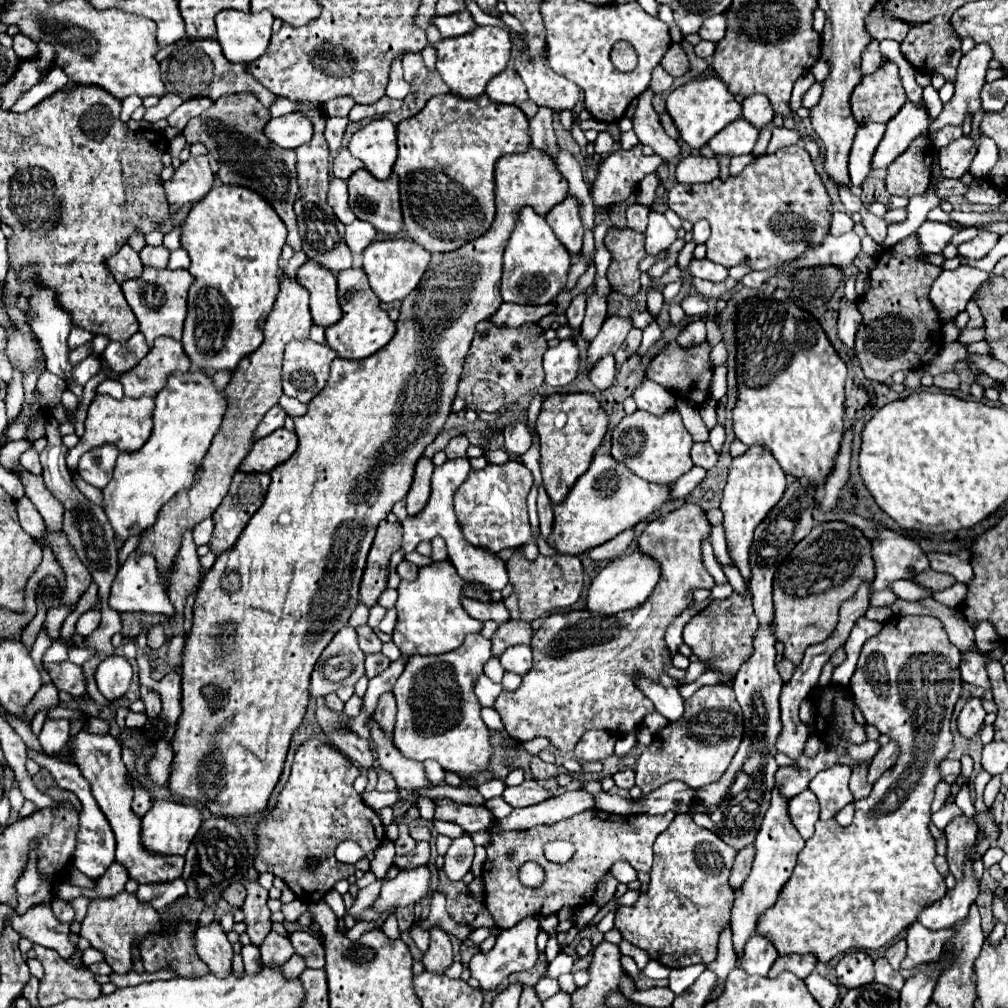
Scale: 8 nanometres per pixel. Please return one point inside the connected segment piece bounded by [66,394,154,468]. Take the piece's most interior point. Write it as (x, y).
(127, 423)

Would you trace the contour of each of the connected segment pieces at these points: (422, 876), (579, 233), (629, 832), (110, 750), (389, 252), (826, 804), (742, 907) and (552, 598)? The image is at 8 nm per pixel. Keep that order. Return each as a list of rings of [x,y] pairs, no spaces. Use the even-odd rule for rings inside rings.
[[[420,866],[414,870],[402,870],[396,878],[382,882],[382,890],[374,900],[372,908],[378,914],[396,910],[398,906],[416,904],[424,898],[430,884],[430,870],[428,866]]]
[[[568,196],[564,202],[554,206],[546,214],[546,222],[570,254],[578,254],[582,250],[584,228],[580,220],[580,202],[576,198]]]
[[[434,798],[436,810],[434,818],[444,822],[454,822],[464,830],[490,830],[490,844],[486,846],[488,860],[482,870],[484,880],[484,906],[492,912],[498,928],[512,928],[526,916],[548,916],[560,912],[564,906],[578,910],[586,904],[592,904],[596,894],[598,880],[612,868],[614,862],[624,860],[636,872],[650,872],[652,868],[652,842],[660,832],[664,832],[674,820],[674,812],[666,812],[660,816],[612,816],[602,810],[586,810],[568,820],[562,820],[552,826],[536,826],[522,832],[504,832],[498,828],[496,818],[484,806],[458,804],[450,798]],[[548,840],[570,840],[576,846],[574,858],[564,864],[544,864],[544,844]],[[508,850],[514,854],[508,856]],[[524,862],[536,862],[546,870],[546,886],[538,890],[524,888],[518,880],[518,868]]]
[[[80,730],[78,736],[70,738],[74,748],[74,760],[86,780],[92,786],[92,794],[106,814],[114,834],[116,834],[116,862],[124,864],[130,878],[138,880],[140,884],[148,882],[170,882],[174,878],[180,878],[180,872],[184,870],[184,858],[182,856],[152,856],[152,852],[144,852],[144,844],[140,844],[140,824],[142,820],[132,810],[132,784],[128,778],[128,770],[122,762],[120,744],[110,734],[96,736]]]
[[[390,238],[390,240],[372,242],[362,252],[362,268],[370,280],[374,294],[382,302],[404,300],[418,286],[428,262],[430,262],[430,252],[426,252],[420,244],[416,244],[410,238]]]
[[[832,766],[812,778],[810,790],[820,802],[820,820],[834,818],[846,804],[854,800],[848,788],[850,774],[852,770],[848,766]]]
[[[772,792],[772,802],[764,816],[764,822],[760,826],[754,846],[756,846],[754,866],[752,866],[746,882],[738,890],[738,894],[736,894],[738,898],[732,908],[732,924],[730,926],[732,926],[732,940],[734,940],[736,954],[742,954],[748,938],[754,936],[758,916],[776,902],[782,884],[788,882],[788,878],[796,866],[796,856],[804,848],[804,838],[800,836],[800,832],[796,832],[794,824],[788,820],[788,798],[780,796],[780,792]]]
[[[516,552],[504,562],[504,566],[508,568],[510,584],[514,588],[514,592],[504,598],[512,620],[532,622],[536,618],[542,618],[546,612],[552,612],[562,606],[572,606],[580,598],[584,586],[584,572],[582,562],[576,556],[538,556],[534,562],[530,562],[524,552]]]

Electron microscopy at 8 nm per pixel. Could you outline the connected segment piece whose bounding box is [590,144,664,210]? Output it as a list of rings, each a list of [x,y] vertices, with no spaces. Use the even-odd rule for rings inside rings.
[[[642,144],[634,146],[632,150],[616,150],[610,156],[606,156],[600,166],[596,180],[592,182],[590,196],[594,200],[596,208],[610,208],[614,204],[626,202],[632,192],[636,192],[638,182],[650,174],[656,172],[656,168],[664,160],[660,156],[644,156]]]

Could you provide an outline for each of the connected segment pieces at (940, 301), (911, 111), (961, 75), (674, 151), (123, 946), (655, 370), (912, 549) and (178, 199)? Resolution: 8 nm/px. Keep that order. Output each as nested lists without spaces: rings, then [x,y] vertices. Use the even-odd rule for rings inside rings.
[[[960,264],[956,270],[942,272],[930,288],[930,302],[938,310],[940,320],[948,322],[964,312],[968,300],[984,280],[988,280],[986,272],[966,264]]]
[[[906,102],[904,108],[886,124],[886,134],[872,156],[872,168],[888,168],[916,136],[928,130],[928,124],[930,118],[926,108],[918,108],[912,102]]]
[[[976,44],[968,54],[960,58],[956,92],[952,100],[942,108],[942,114],[930,124],[930,132],[940,130],[946,124],[962,126],[964,116],[980,110],[980,90],[984,86],[988,62],[992,60],[992,48],[988,44]]]
[[[648,90],[638,98],[638,108],[632,118],[632,124],[634,124],[634,132],[640,138],[640,142],[646,146],[652,146],[654,152],[660,154],[668,162],[680,154],[680,146],[660,126],[660,118],[650,102],[652,96],[654,94]]]
[[[122,890],[120,894],[112,898],[92,898],[88,904],[88,914],[82,920],[80,936],[90,940],[94,948],[104,952],[106,962],[114,968],[114,972],[124,974],[132,968],[132,956],[130,948],[134,940],[144,940],[148,932],[160,930],[160,914],[152,906],[144,906],[144,902],[138,900],[136,894],[130,894]]]
[[[708,342],[698,344],[692,350],[682,348],[682,346],[666,346],[648,362],[646,378],[658,382],[660,386],[670,390],[678,398],[690,400],[692,406],[700,408],[710,398],[710,382],[712,382],[712,374],[714,374],[710,350],[712,350],[712,346]]]
[[[876,524],[878,538],[872,544],[872,558],[876,562],[876,578],[872,582],[872,590],[884,590],[894,580],[912,578],[918,572],[926,570],[930,564],[922,548],[894,530]]]
[[[190,156],[186,162],[180,164],[174,176],[164,182],[172,212],[180,210],[188,202],[202,200],[210,192],[212,182],[214,174],[210,170],[208,156]]]

